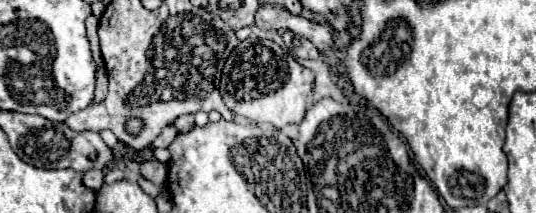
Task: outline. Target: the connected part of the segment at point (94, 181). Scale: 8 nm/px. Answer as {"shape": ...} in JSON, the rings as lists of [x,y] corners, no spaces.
{"shape":[[[90,169],[90,171],[84,173],[84,185],[86,185],[86,187],[98,191],[98,189],[102,187],[102,183],[104,183],[104,173],[102,173],[102,171]]]}

